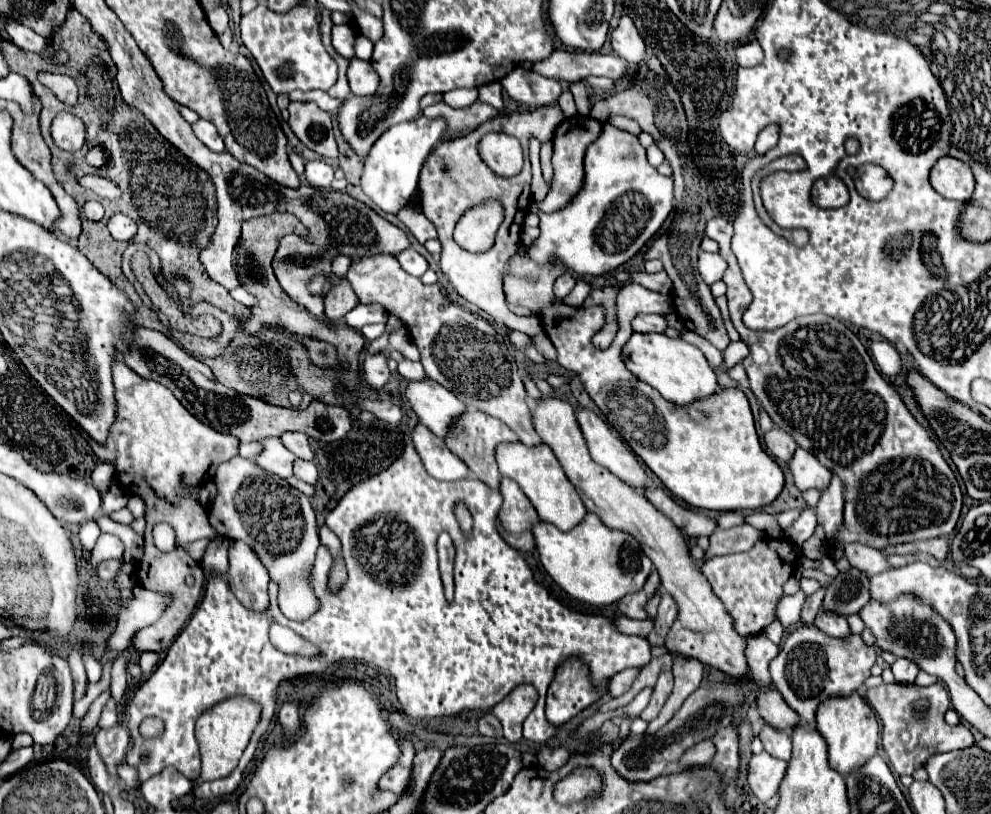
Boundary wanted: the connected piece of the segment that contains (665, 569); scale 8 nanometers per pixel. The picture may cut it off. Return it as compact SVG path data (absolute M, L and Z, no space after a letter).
M540 397L532 407L532 425L542 441L554 451L586 509L596 513L604 521L604 525L632 533L632 537L640 541L642 551L652 559L656 571L660 573L664 591L668 591L678 605L678 619L666 635L666 649L696 657L698 661L716 667L730 677L746 677L746 639L732 629L732 617L728 617L722 601L712 593L700 567L696 567L694 559L688 555L688 545L676 525L672 525L668 517L656 511L654 505L650 505L640 493L636 493L636 489L592 461L580 427L576 425L574 409L570 403L556 397Z

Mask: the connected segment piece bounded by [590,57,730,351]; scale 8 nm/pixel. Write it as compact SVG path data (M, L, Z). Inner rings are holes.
M648 57L646 67L638 69L638 73L634 73L634 85L628 91L616 93L614 97L596 101L594 107L590 109L590 115L592 115L592 119L596 119L600 123L606 123L606 119L612 115L624 115L628 119L634 119L642 131L646 131L654 137L656 145L668 159L668 163L674 171L672 179L674 179L676 217L674 217L668 233L658 237L652 243L652 247L648 249L648 257L660 259L664 263L664 269L674 283L672 299L674 299L674 307L676 307L682 323L688 329L692 329L694 333L708 339L714 347L724 351L728 347L730 339L724 329L720 309L714 303L710 287L704 283L704 279L700 277L700 273L696 269L696 257L700 251L700 241L702 241L704 225L706 225L706 219L700 209L706 203L706 179L702 179L702 175L698 173L698 169L692 161L692 153L690 153L690 145L688 145L686 115L684 115L676 89L672 87L668 75L660 67L660 61L656 57Z

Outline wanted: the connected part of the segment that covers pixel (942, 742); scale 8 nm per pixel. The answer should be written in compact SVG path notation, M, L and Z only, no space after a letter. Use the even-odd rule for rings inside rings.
M882 683L880 687L866 691L866 701L874 709L874 713L878 713L878 717L882 719L882 745L894 771L900 777L912 775L916 769L924 767L932 755L966 749L974 745L974 737L964 725L950 727L944 721L944 713L950 707L950 697L942 683L936 683L930 687L920 687L916 683L910 683L910 685L908 683L892 683L892 685ZM920 699L928 701L928 707L924 713L918 713L914 709L914 703ZM902 733L906 733L908 739L902 739Z

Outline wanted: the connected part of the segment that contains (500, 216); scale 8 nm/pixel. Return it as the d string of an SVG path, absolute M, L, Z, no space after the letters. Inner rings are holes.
M496 199L482 201L464 211L454 227L454 239L468 251L486 251L494 243L494 233L504 221L504 207Z

